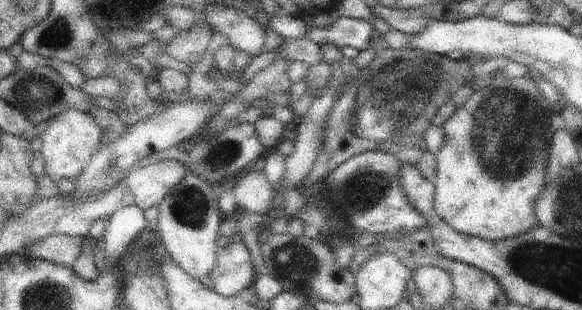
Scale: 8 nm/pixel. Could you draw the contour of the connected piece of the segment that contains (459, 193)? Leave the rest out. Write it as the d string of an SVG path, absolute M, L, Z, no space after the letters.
M496 73L492 81L476 89L441 125L445 138L436 156L436 213L455 230L470 237L498 241L521 236L537 225L536 197L543 191L550 165L550 145L554 137L554 109L528 76L507 78Z

